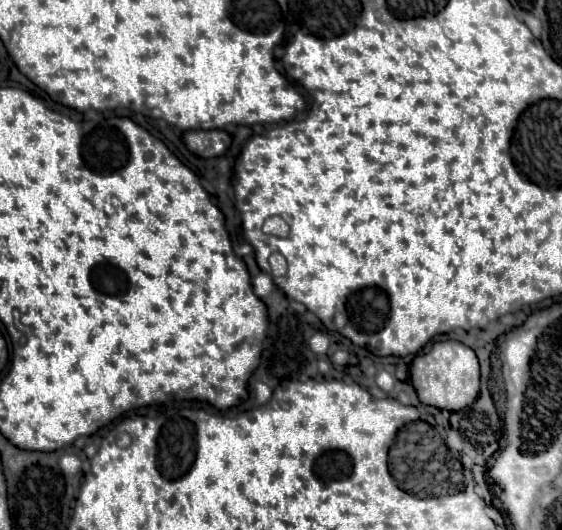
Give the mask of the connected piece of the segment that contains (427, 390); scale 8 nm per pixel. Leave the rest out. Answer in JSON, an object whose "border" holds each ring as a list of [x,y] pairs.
{"border":[[[439,341],[439,343],[433,343],[433,347],[427,355],[423,355],[423,357],[419,355],[413,359],[413,363],[409,367],[409,381],[413,383],[421,403],[455,413],[455,411],[461,411],[463,407],[471,405],[477,399],[479,361],[469,347],[465,347],[457,341]]]}

